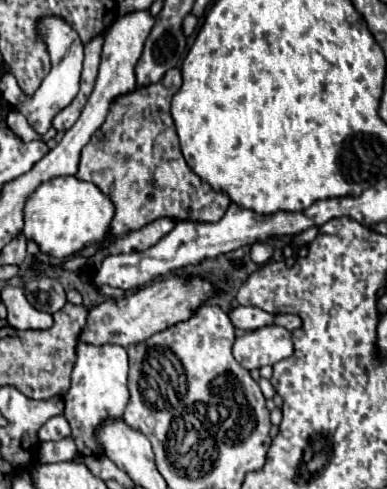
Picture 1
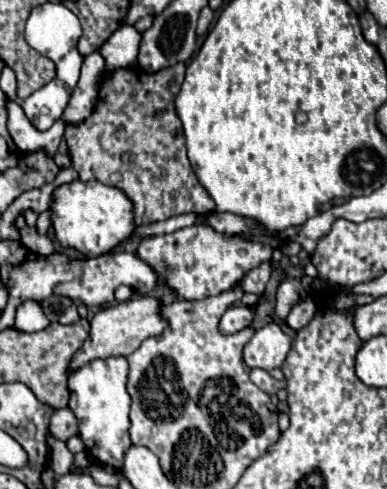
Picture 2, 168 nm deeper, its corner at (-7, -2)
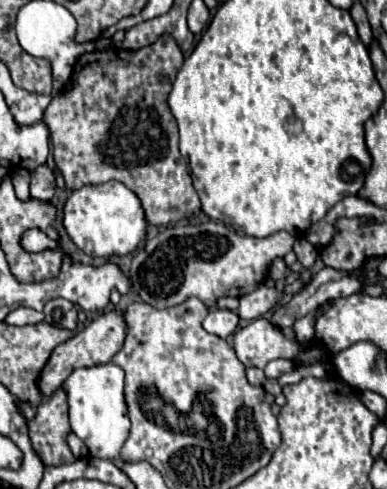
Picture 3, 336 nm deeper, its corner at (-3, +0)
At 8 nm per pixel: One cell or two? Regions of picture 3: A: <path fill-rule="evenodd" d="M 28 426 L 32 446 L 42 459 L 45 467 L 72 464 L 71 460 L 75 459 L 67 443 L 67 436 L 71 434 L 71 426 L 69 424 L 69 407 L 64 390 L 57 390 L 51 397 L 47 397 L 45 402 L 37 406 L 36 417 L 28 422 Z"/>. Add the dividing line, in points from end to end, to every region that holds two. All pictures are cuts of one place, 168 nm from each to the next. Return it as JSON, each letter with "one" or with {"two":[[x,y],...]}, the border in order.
{"A":"one"}

